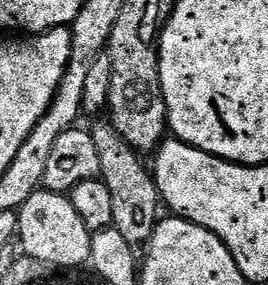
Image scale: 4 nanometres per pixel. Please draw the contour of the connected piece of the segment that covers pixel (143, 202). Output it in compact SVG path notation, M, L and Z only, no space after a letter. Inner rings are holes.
M110 122L99 123L103 124L92 127L90 133L101 158L101 178L109 186L109 194L113 198L113 227L125 237L125 242L139 250L150 244L161 219L159 188L155 184L152 169L143 165L144 157L125 143Z

